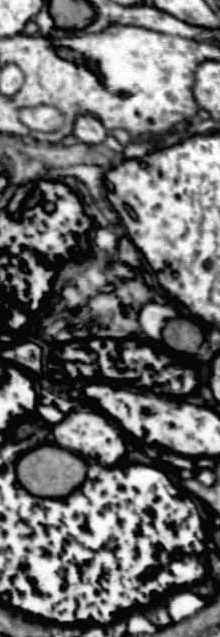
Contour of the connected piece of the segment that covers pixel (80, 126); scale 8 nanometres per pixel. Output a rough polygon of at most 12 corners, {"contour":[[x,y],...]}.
{"contour":[[93,115],[77,117],[73,135],[87,145],[99,145],[107,129]]}

